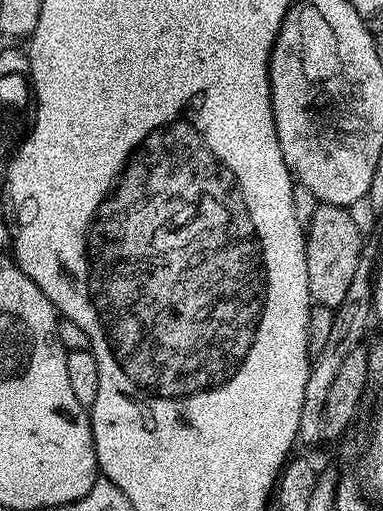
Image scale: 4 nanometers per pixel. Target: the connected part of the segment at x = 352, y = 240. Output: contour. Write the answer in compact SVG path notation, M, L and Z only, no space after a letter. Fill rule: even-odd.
M319 203L306 228L306 280L313 303L317 306L338 307L346 300L346 291L358 272L358 260L364 247L365 235L360 235L360 226L352 219L353 211L343 206Z

